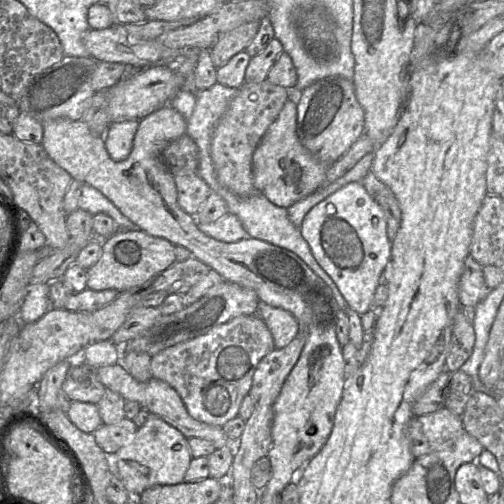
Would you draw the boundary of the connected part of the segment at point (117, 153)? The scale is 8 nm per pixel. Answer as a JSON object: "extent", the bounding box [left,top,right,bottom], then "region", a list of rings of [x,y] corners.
{"extent":[104,120,138,162],"region":[[[138,120],[109,125],[104,136],[104,141],[111,159],[119,162],[125,160],[130,155],[138,127]]]}

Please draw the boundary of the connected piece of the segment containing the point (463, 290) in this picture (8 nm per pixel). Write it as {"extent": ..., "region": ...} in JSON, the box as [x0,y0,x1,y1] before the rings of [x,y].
{"extent":[458,256,490,307],"region":[[[470,256],[465,259],[458,284],[461,307],[475,307],[489,294],[490,289],[486,285],[482,267]]]}

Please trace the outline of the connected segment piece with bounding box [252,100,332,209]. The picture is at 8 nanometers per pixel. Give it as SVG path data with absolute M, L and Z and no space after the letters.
M288 100L266 130L252 157L255 192L259 192L274 205L285 209L324 185L326 173L332 165L310 153L300 143L296 127L297 105L294 101Z

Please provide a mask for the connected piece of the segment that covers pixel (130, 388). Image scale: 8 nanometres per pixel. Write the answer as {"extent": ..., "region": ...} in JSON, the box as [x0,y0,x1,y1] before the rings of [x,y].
{"extent":[93,361,233,450],"region":[[[121,361],[110,366],[93,368],[96,377],[105,388],[121,395],[125,401],[134,401],[140,405],[140,409],[146,410],[149,414],[154,414],[164,422],[177,429],[186,439],[200,438],[212,443],[216,450],[233,446],[222,431],[222,427],[216,427],[199,422],[193,419],[187,412],[182,400],[174,389],[167,383],[151,378],[146,382],[135,380],[122,366]]]}

